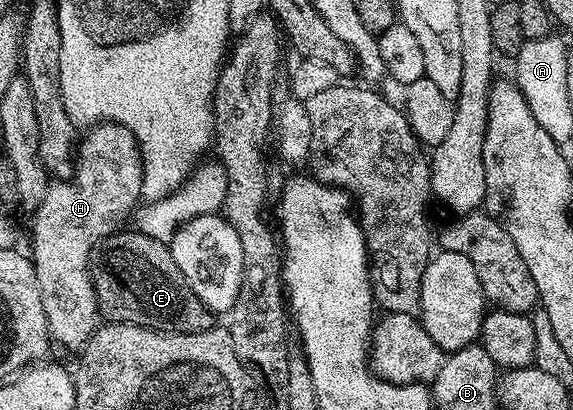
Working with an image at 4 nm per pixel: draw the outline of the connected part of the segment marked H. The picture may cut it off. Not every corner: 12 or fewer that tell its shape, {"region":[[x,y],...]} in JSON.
{"region":[[100,122],[32,212],[49,338],[99,326],[93,252],[134,214],[135,136]]}

